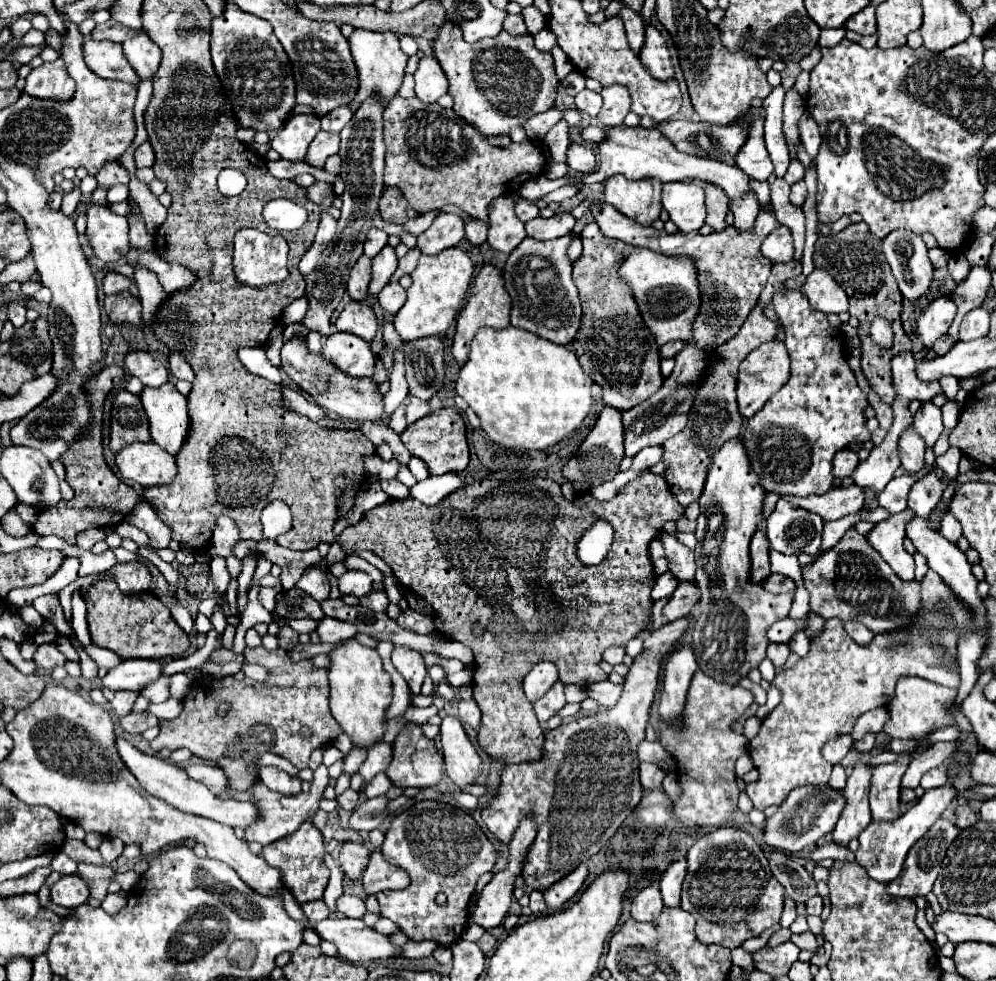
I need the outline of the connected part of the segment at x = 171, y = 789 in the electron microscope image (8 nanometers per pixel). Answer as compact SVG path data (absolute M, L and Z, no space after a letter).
M115 737L115 747L117 747L117 753L119 753L121 761L127 763L127 769L135 775L135 779L141 783L141 787L145 791L149 791L151 795L155 795L155 797L167 801L169 805L177 807L179 811L203 815L203 817L215 819L215 821L219 821L223 825L241 827L241 829L247 829L249 825L253 825L259 819L259 809L257 809L257 805L253 801L237 801L237 799L215 797L207 787L203 787L203 783L195 783L191 777L187 777L183 767L171 765L171 763L167 763L165 759L161 759L157 755L147 755L143 751L139 751L137 747L133 747L123 737Z

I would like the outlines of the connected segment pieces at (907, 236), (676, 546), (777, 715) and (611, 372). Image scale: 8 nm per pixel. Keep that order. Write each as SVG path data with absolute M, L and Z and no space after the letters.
M897 229L883 239L881 247L903 297L921 297L933 279L933 267L923 239L911 231Z
M659 533L659 539L663 541L667 559L669 559L669 571L679 579L679 581L693 581L695 579L695 571L697 571L697 563L695 563L695 555L689 547L685 547L677 537L669 535L669 533Z
M929 569L925 579L921 581L921 607L911 617L911 625L879 633L869 645L859 645L847 635L839 619L829 619L825 631L811 643L809 655L805 659L799 659L791 669L783 669L773 679L773 683L781 689L781 703L765 717L759 735L749 741L749 755L755 769L759 771L759 779L755 783L749 783L745 791L755 809L765 811L769 805L781 805L791 789L799 785L827 785L833 765L821 755L823 745L833 737L851 735L855 721L865 711L887 705L901 677L921 677L957 689L961 683L957 671L957 643L963 635L969 635L975 629L971 625L975 617L971 615L975 613L951 591L951 587L943 579L939 579L935 571Z
M595 223L581 233L583 253L573 263L573 281L581 295L581 339L571 341L581 367L603 387L603 401L609 407L627 411L649 399L663 383L659 371L659 345L643 323L631 287L619 275L621 263L631 255L633 247L619 239L607 239Z

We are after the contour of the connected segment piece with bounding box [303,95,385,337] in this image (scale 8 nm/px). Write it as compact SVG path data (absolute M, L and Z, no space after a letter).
M371 95L365 99L353 113L351 121L341 131L341 149L339 155L343 159L341 177L345 181L345 191L341 195L343 207L341 217L337 221L335 239L327 245L319 259L319 267L311 275L305 275L307 281L307 297L309 297L309 311L303 319L307 329L319 331L323 337L331 335L331 317L345 293L349 273L357 259L363 255L363 239L367 231L373 227L373 217L377 213L379 197L385 189L383 183L383 159L385 159L385 145L383 145L383 109L385 103Z

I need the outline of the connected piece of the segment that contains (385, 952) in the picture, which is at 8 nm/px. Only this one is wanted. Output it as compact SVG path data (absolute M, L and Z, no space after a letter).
M331 917L323 919L323 923L317 923L311 929L317 931L321 939L333 941L339 949L339 955L351 963L401 957L401 947L395 945L389 935L367 927L361 919Z

